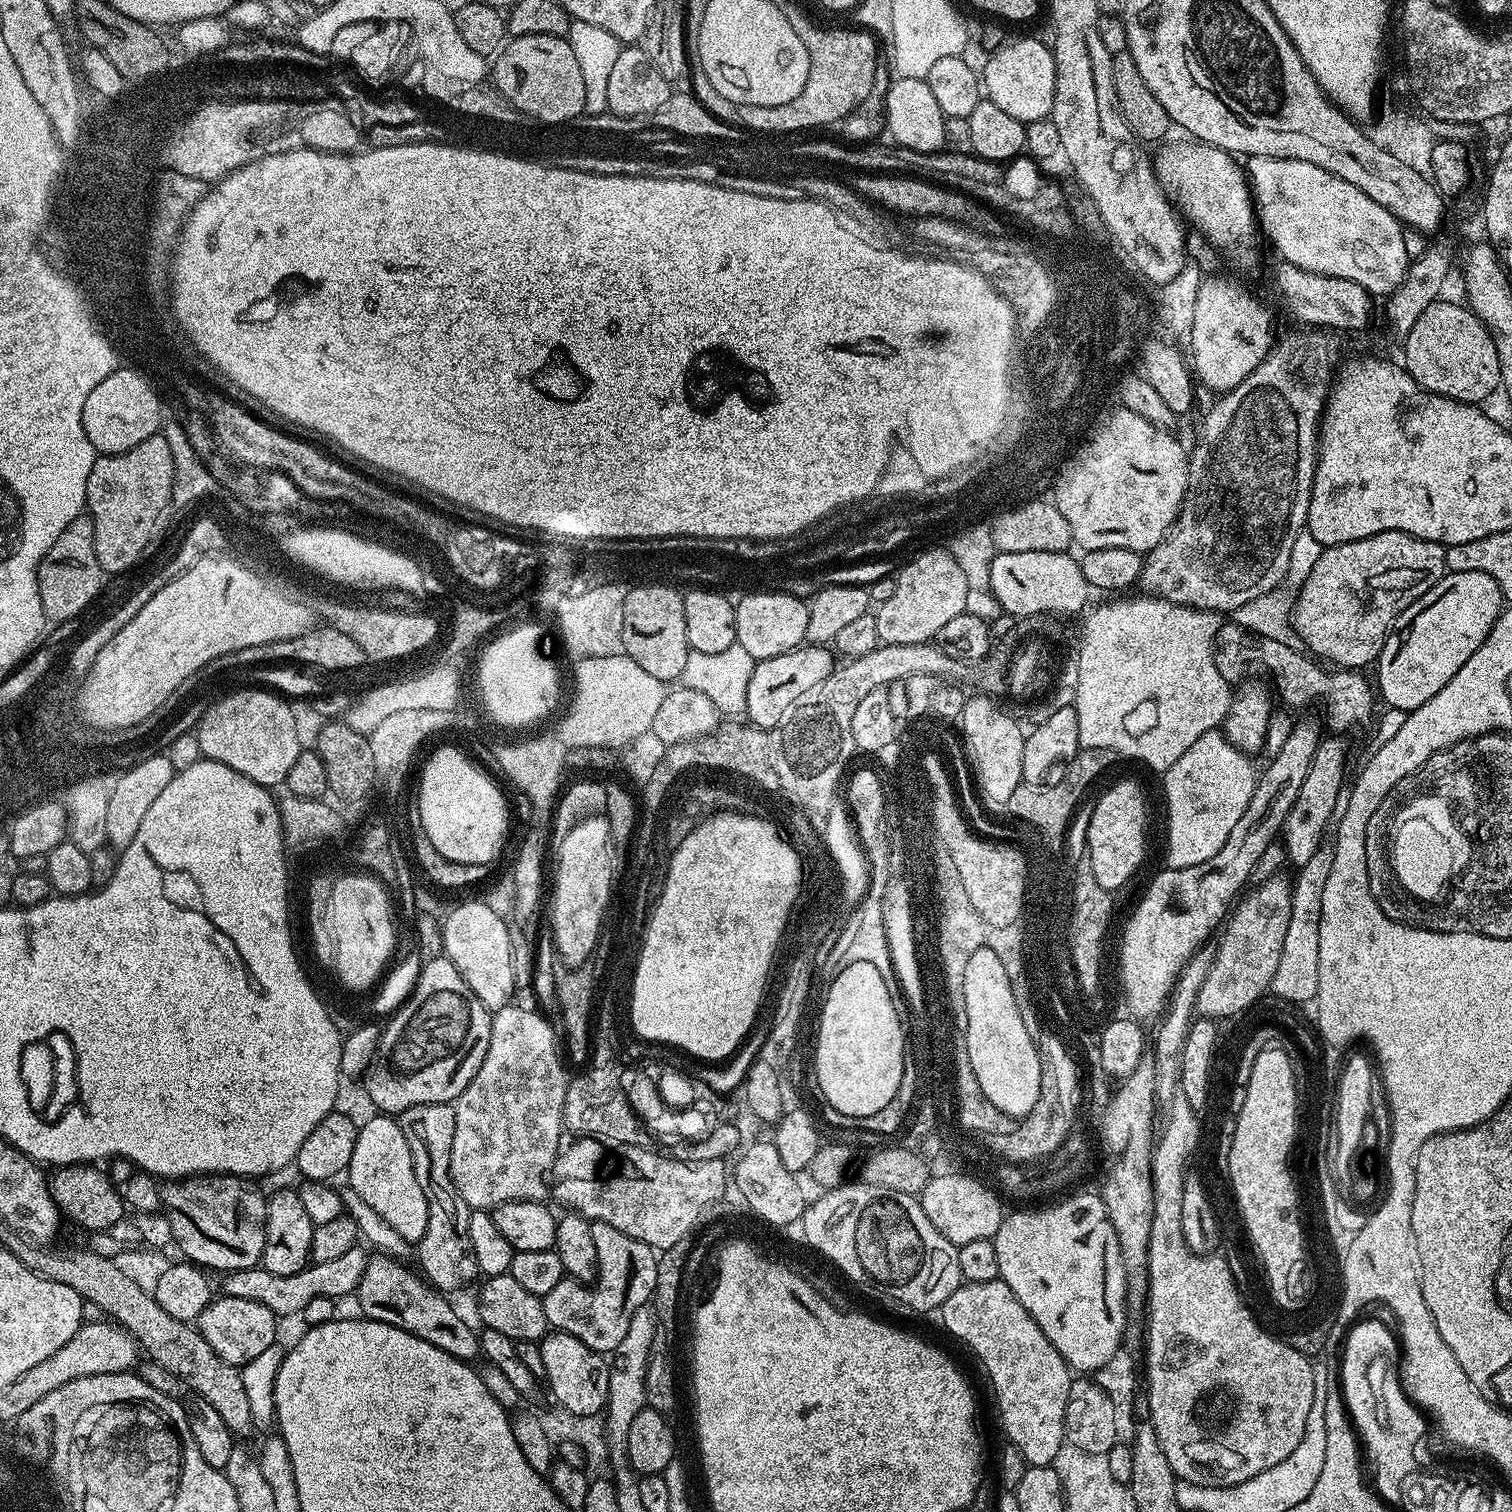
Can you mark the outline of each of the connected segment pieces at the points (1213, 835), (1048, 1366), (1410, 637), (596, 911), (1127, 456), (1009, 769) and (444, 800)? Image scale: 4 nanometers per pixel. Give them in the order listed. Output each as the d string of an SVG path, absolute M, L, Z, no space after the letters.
M1217 730L1202 734L1202 738L1195 740L1190 750L1174 762L1162 773L1164 780L1164 804L1168 807L1168 849L1164 856L1167 867L1185 868L1186 866L1198 866L1198 862L1206 862L1206 858L1214 858L1222 846L1230 838L1230 830L1238 823L1238 818L1250 806L1250 798L1256 789L1258 768L1251 764L1249 753L1241 752L1236 745L1228 741L1223 731Z
M999 1278L990 1282L961 1283L950 1298L938 1309L944 1328L952 1336L957 1336L974 1355L980 1359L982 1367L988 1371L988 1380L996 1391L996 1404L1000 1407L1000 1424L1008 1435L1008 1440L1017 1448L1015 1451L1028 1466L1052 1466L1056 1455L1065 1444L1064 1419L1067 1412L1067 1396L1074 1379L1068 1363L1054 1350L1050 1338L1042 1334L1038 1322L1030 1318L1026 1306L1014 1298L1014 1290Z
M1470 570L1469 572L1448 572L1444 575L1438 583L1430 586L1430 590L1426 590L1426 594L1422 594L1422 598L1418 598L1406 610L1402 610L1402 614L1394 622L1392 633L1386 638L1386 646L1381 650L1380 659L1374 668L1374 671L1376 671L1374 684L1378 689L1379 699L1381 696L1390 707L1397 708L1400 714L1410 713L1418 706L1430 702L1430 698L1434 698L1434 694L1438 694L1438 690L1442 690L1442 686L1446 686L1446 682L1450 682L1450 678L1454 678L1454 674L1458 674L1458 670L1462 670L1462 666L1466 666L1470 654L1474 654L1474 650L1478 650L1478 646L1482 646L1482 642L1486 642L1486 638L1490 634L1490 630L1495 626L1496 619L1500 616L1505 604L1506 601L1498 582L1494 582L1494 578L1490 578L1490 574L1482 574L1478 570Z
M604 814L588 816L578 821L559 841L560 853L556 856L556 881L552 884L552 917L550 923L553 940L568 960L584 960L584 952L592 948L600 925L602 901L612 898L614 888L608 885L608 868L612 856L608 853L608 829L611 823Z
M1120 406L1117 409L1096 429L1093 427L1092 437L1072 457L1068 456L1063 461L1054 480L1054 503L1062 518L1070 522L1073 541L1077 545L1081 544L1084 552L1121 548L1147 554L1164 541L1166 534L1180 517L1180 509L1184 507L1190 491L1189 453L1172 437L1171 431L1156 428L1146 422L1146 418L1138 418L1138 414L1134 414L1129 408Z
M972 696L962 704L964 709L964 725L962 729L962 751L967 757L967 765L971 771L975 791L984 807L994 814L1005 811L1010 802L1010 794L1022 783L1022 750L1024 749L1025 729L1020 729L1020 724L1012 716L1007 716L994 701L988 696Z
M436 748L428 756L428 761L424 764L424 769L420 772L420 797L418 803L420 813L422 814L423 832L430 837L430 842L434 842L434 847L438 849L438 854L442 854L446 858L450 858L454 862L462 862L463 864L478 864L481 866L491 865L491 860L496 860L500 856L500 851L504 848L504 839L508 836L508 804L504 801L504 796L500 793L500 788L491 780L493 777L479 763L468 761L470 759L467 751L459 752L456 748Z

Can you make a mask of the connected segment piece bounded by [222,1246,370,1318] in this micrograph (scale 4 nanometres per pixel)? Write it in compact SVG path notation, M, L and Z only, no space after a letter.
M357 1246L346 1250L346 1254L341 1254L339 1258L333 1258L331 1262L309 1263L308 1267L302 1269L298 1274L289 1276L270 1274L270 1270L266 1270L262 1266L229 1272L223 1277L224 1289L222 1292L225 1296L262 1303L263 1306L269 1307L277 1318L292 1316L295 1312L297 1315L303 1313L306 1302L310 1302L310 1298L319 1296L341 1298L340 1296L348 1296L351 1292L353 1295L359 1289L360 1284L364 1281L364 1273L368 1270L370 1259L369 1253L364 1253L362 1248Z

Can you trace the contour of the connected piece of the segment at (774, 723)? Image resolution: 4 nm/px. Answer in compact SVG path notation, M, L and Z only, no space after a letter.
M808 644L790 650L786 654L778 654L774 658L757 660L744 707L747 719L758 728L777 728L784 715L796 705L798 698L802 698L802 694L814 690L814 686L830 678L834 670L832 656L834 657L834 652L831 647Z

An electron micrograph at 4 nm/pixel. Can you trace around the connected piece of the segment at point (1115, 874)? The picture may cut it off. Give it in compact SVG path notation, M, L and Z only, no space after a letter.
M1125 778L1120 788L1114 788L1091 816L1086 834L1088 851L1086 867L1092 872L1092 879L1110 893L1115 893L1144 864L1144 851L1148 848L1148 804L1144 792Z

